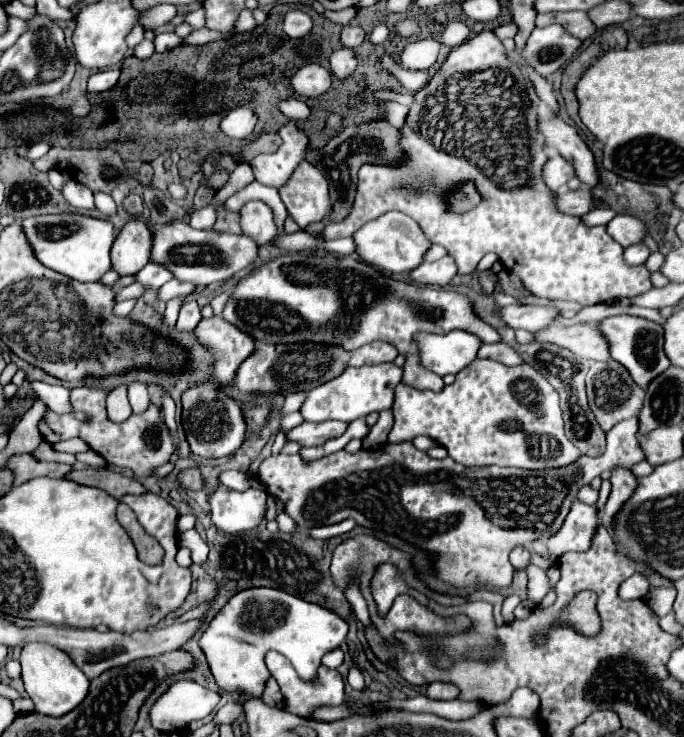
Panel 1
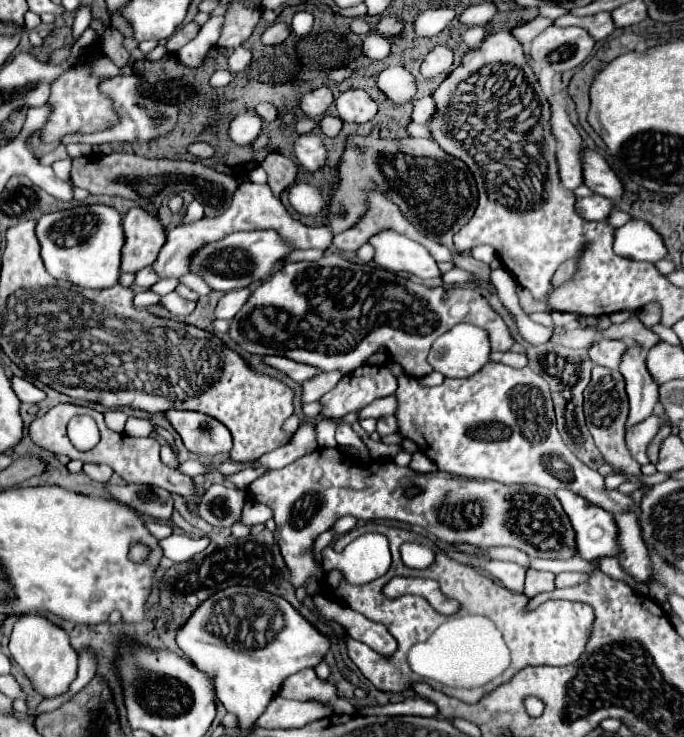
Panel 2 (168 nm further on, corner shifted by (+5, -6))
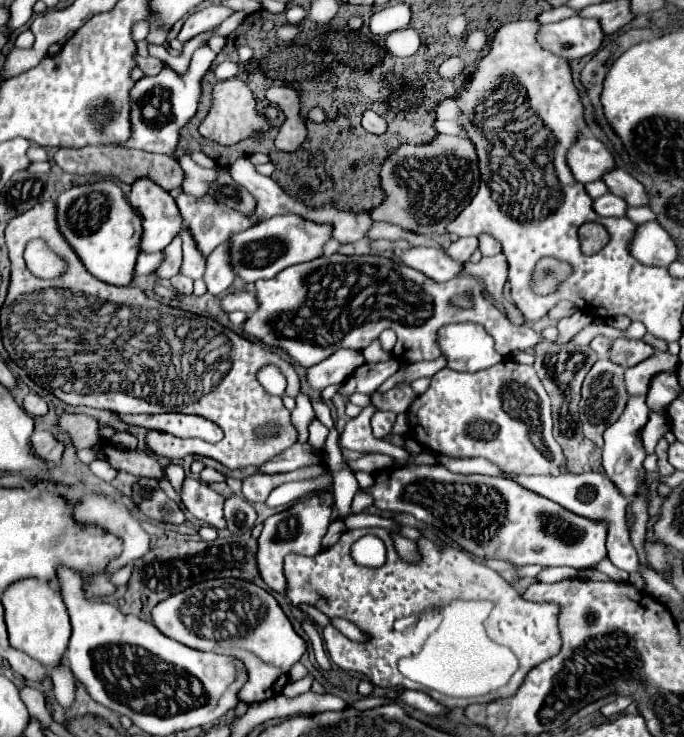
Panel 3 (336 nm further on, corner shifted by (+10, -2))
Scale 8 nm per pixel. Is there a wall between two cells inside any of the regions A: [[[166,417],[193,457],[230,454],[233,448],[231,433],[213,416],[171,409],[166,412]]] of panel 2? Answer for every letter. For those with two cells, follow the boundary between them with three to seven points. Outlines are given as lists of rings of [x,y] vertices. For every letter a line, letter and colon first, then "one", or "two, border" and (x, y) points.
A: one

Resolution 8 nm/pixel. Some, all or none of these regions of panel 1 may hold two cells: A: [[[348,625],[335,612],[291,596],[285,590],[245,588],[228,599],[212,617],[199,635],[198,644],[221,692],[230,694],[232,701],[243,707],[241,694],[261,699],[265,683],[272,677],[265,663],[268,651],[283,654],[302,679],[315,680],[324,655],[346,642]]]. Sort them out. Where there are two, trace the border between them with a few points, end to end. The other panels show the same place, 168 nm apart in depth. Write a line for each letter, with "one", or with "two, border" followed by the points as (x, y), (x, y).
A: one

